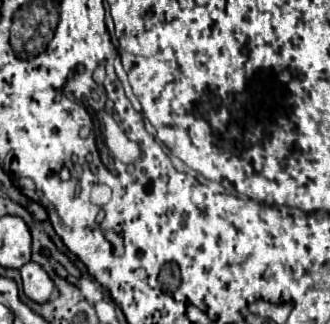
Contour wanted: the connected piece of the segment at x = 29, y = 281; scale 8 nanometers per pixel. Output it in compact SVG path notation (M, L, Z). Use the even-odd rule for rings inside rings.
M29 261L21 267L21 279L23 279L23 293L33 299L35 303L47 303L53 293L53 281L47 277L41 265L35 265Z

